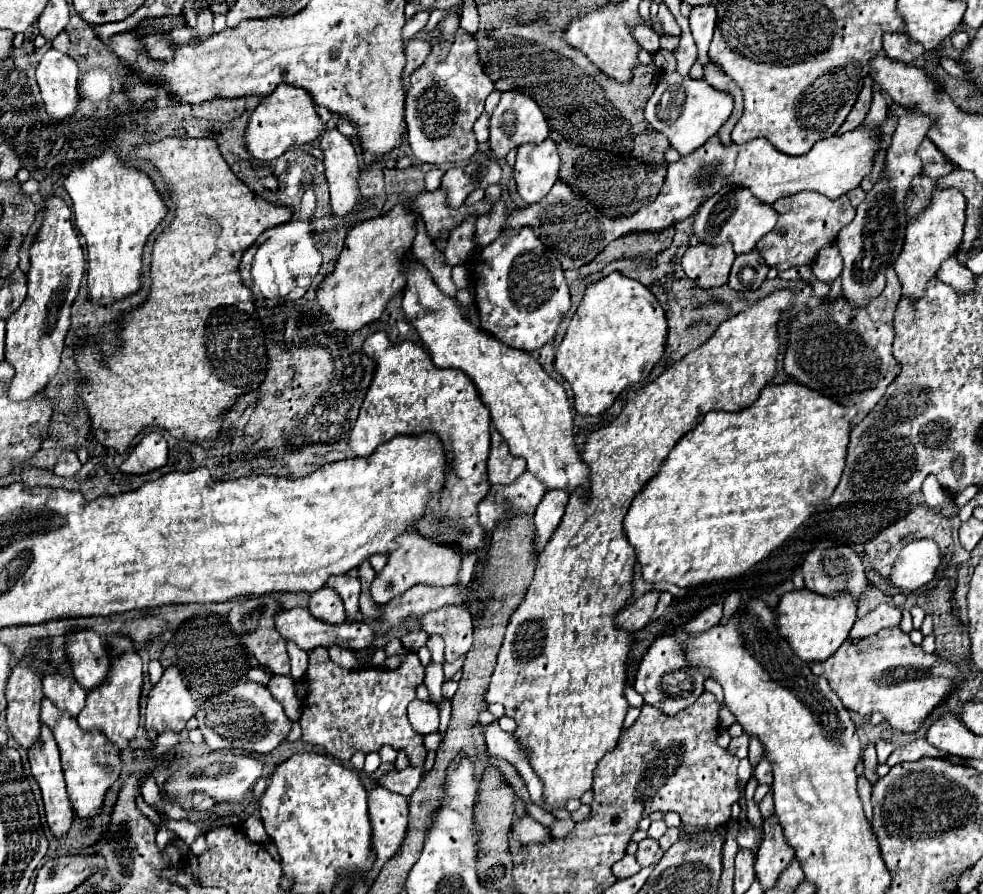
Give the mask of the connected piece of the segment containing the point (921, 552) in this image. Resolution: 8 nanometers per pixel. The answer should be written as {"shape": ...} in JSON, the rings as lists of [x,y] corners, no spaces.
{"shape":[[[914,540],[906,544],[892,568],[890,582],[902,590],[918,590],[934,580],[942,554],[932,540]]]}

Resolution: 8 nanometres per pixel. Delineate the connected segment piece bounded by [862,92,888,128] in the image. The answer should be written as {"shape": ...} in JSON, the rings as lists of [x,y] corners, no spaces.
{"shape":[[[874,92],[872,108],[870,108],[868,118],[864,120],[864,124],[862,124],[862,126],[866,126],[866,128],[878,128],[878,124],[882,124],[882,120],[886,118],[886,110],[888,110],[886,96],[884,96],[884,94],[880,94],[880,92]]]}

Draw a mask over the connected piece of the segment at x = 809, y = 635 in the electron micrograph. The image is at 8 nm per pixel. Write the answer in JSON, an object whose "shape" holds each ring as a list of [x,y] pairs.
{"shape":[[[792,590],[786,592],[776,608],[776,628],[780,636],[790,644],[796,656],[804,662],[822,662],[832,656],[840,644],[848,638],[854,622],[856,622],[856,600],[848,594],[840,594],[836,598],[824,598],[812,590]]]}

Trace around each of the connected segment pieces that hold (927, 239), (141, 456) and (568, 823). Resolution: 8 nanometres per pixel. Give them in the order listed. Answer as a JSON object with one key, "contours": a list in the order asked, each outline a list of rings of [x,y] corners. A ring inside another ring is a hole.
{"contours":[[[[946,188],[946,190],[934,190],[930,204],[916,218],[908,218],[904,248],[894,262],[894,270],[902,282],[904,296],[908,298],[924,296],[928,280],[934,278],[940,264],[956,252],[964,232],[964,220],[966,220],[964,212],[966,212],[964,194],[956,188]]],[[[146,434],[142,442],[130,452],[126,462],[120,466],[124,474],[148,474],[156,468],[162,468],[168,462],[168,444],[158,434]]],[[[568,818],[568,820],[556,820],[548,830],[552,832],[552,836],[556,836],[556,838],[560,838],[560,836],[566,836],[566,834],[570,834],[572,832],[572,828],[574,828],[574,822]]]]}

